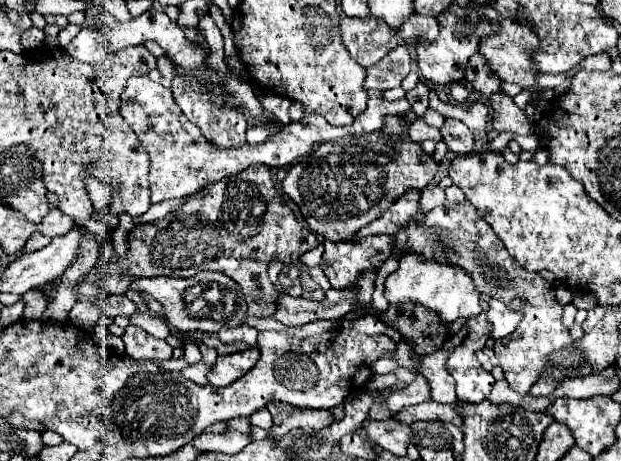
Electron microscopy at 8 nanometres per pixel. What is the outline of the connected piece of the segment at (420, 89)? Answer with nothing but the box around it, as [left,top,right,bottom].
[406,82,430,116]

